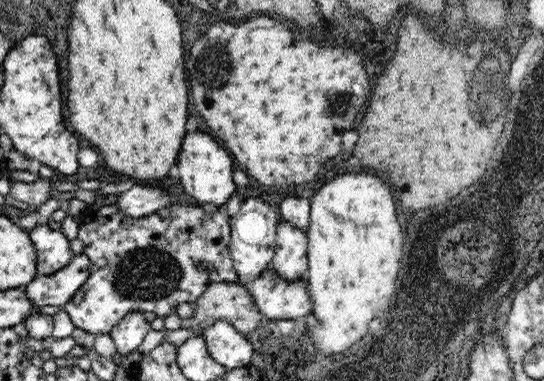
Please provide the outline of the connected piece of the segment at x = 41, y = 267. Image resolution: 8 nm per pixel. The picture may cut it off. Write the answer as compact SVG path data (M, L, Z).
M37 224L28 233L35 245L39 275L60 271L75 256L70 248L70 240L61 231L51 229L48 224Z

